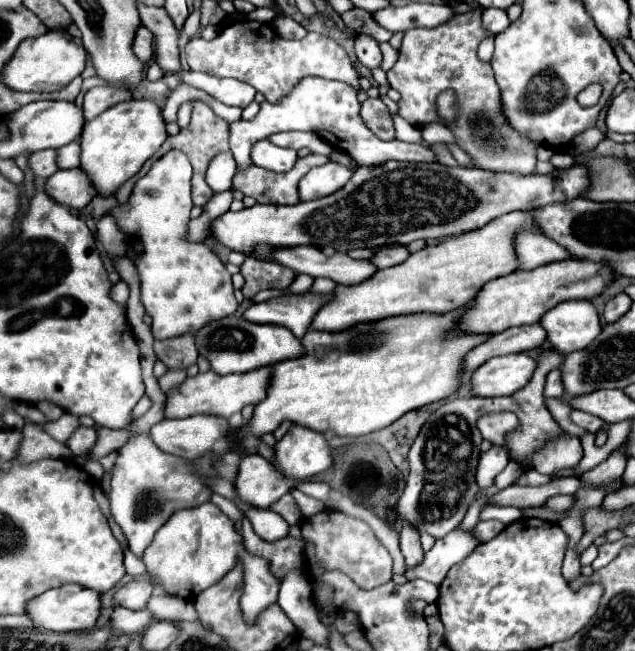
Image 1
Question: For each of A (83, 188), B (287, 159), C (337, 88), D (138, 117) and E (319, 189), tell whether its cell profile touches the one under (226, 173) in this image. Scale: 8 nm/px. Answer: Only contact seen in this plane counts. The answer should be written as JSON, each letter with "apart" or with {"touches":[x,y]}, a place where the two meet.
{"A":"apart","B":"apart","C":{"touches":[234,159]},"D":"apart","E":"apart"}

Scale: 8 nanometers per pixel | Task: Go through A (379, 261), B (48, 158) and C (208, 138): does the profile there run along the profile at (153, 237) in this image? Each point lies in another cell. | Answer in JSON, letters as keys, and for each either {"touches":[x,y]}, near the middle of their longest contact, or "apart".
{"A":"apart","B":"apart","C":{"touches":[153,164]}}

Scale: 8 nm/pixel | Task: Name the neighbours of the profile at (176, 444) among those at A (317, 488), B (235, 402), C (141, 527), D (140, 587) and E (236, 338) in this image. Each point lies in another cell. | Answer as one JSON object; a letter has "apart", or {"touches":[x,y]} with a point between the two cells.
{"A":"apart","B":{"touches":[199,414]},"C":{"touches":[173,454]},"D":"apart","E":"apart"}

